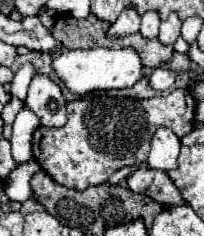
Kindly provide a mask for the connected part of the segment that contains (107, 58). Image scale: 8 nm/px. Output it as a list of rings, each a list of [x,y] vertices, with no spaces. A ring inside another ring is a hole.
[[[94,47],[86,51],[84,49],[64,51],[54,57],[52,65],[58,77],[76,95],[84,95],[88,91],[98,91],[98,89],[126,89],[136,85],[144,77],[144,65],[140,63],[140,55],[136,55],[132,47],[122,47],[122,49]]]

